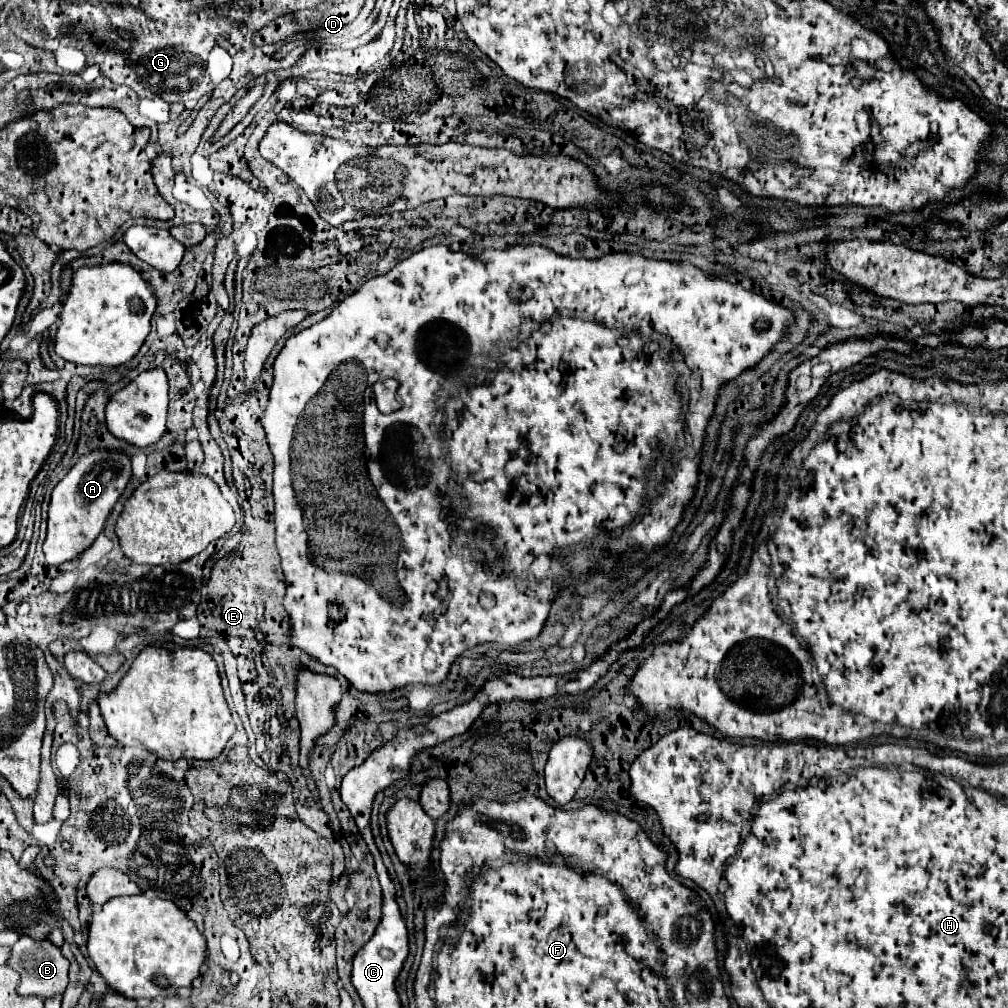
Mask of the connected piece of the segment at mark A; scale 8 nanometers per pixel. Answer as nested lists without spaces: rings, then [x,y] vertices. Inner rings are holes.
[[[93,451],[83,455],[73,469],[57,483],[51,493],[49,519],[47,519],[47,539],[43,543],[45,561],[49,565],[61,565],[79,557],[95,539],[97,523],[105,523],[115,501],[121,497],[125,485],[131,479],[131,459],[125,453],[99,453]]]

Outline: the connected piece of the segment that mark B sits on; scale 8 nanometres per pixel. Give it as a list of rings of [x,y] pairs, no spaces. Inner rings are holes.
[[[23,935],[15,945],[11,959],[7,963],[9,967],[17,969],[21,973],[21,995],[37,995],[41,999],[51,999],[57,995],[63,995],[67,983],[69,983],[69,959],[61,953],[59,947],[55,947],[51,941],[35,941],[27,935]]]

